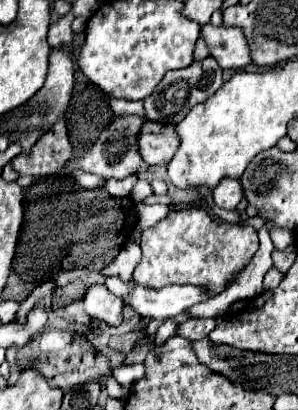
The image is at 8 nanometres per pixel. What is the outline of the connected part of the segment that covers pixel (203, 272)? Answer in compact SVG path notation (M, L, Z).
M180 209L170 211L158 225L146 229L142 233L142 261L134 269L134 281L146 287L166 287L172 283L178 285L196 285L204 287L208 293L222 293L228 287L228 277L232 273L240 273L250 259L254 257L258 249L258 233L248 225L232 225L232 223L218 223L214 225L214 219L204 209Z

